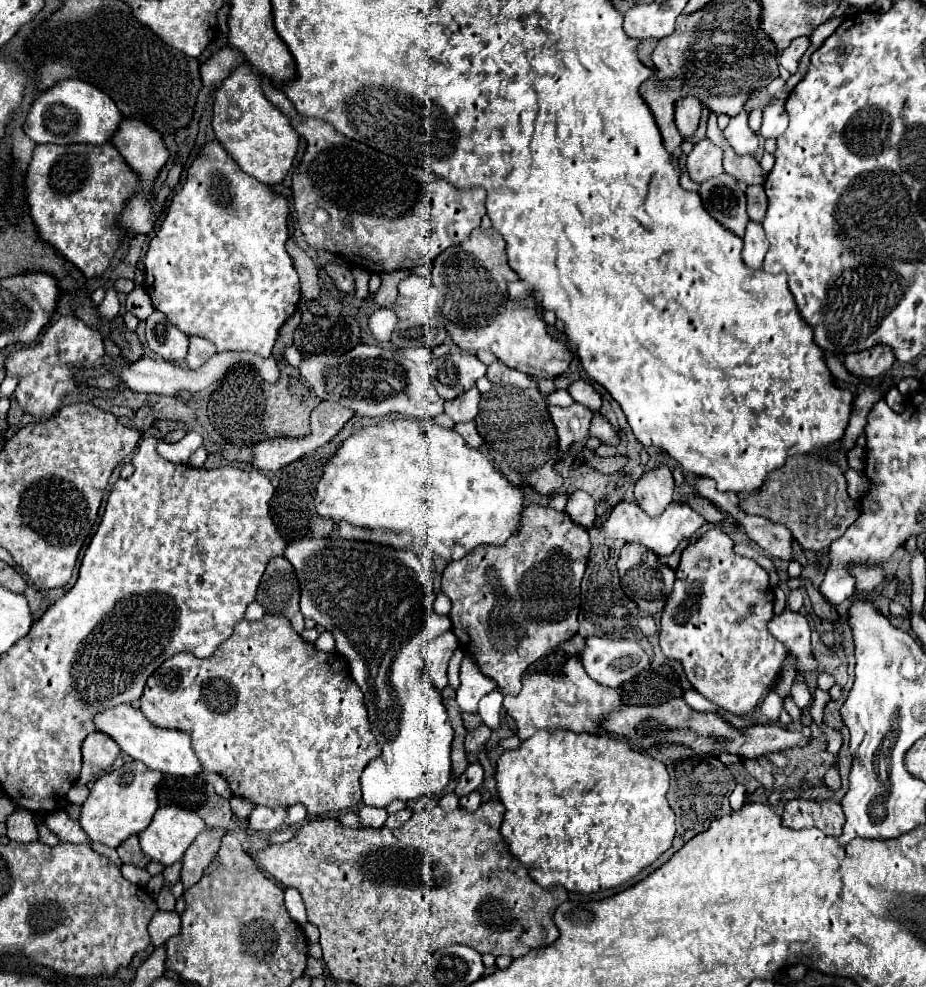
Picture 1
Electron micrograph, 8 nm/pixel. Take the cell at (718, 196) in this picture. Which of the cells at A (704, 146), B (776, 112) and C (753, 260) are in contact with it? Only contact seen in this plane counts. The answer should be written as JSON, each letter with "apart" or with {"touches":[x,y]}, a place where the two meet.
{"A":{"touches":[711,178]},"B":"apart","C":{"touches":[745,228]}}

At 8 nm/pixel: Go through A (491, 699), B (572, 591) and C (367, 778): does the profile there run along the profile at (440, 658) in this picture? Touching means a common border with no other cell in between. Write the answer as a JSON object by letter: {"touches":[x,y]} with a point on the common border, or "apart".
{"A":"apart","B":{"touches":[456,638]},"C":{"touches":[424,662]}}

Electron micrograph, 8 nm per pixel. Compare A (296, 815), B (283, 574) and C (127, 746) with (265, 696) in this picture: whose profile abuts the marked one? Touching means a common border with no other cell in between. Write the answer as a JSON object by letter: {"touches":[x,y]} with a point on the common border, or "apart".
{"A":{"touches":[303,804]},"B":{"touches":[285,618]},"C":{"touches":[175,729]}}

